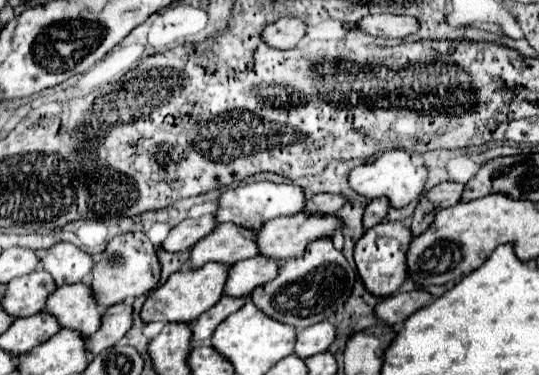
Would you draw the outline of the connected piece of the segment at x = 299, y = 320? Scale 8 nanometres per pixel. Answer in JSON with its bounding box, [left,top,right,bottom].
[250,237,356,331]

